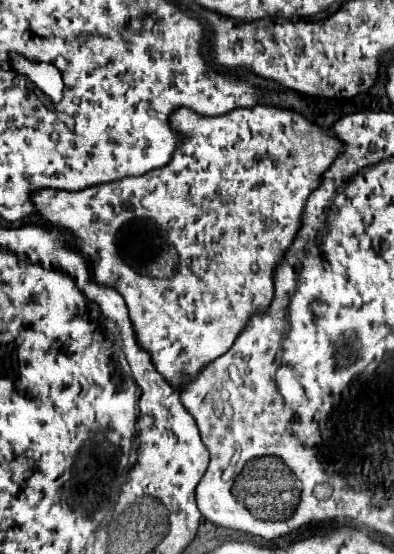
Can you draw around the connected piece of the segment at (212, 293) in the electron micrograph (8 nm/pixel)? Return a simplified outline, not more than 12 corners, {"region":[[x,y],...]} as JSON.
{"region":[[177,108],[163,168],[31,194],[181,388],[263,312],[343,142]]}

